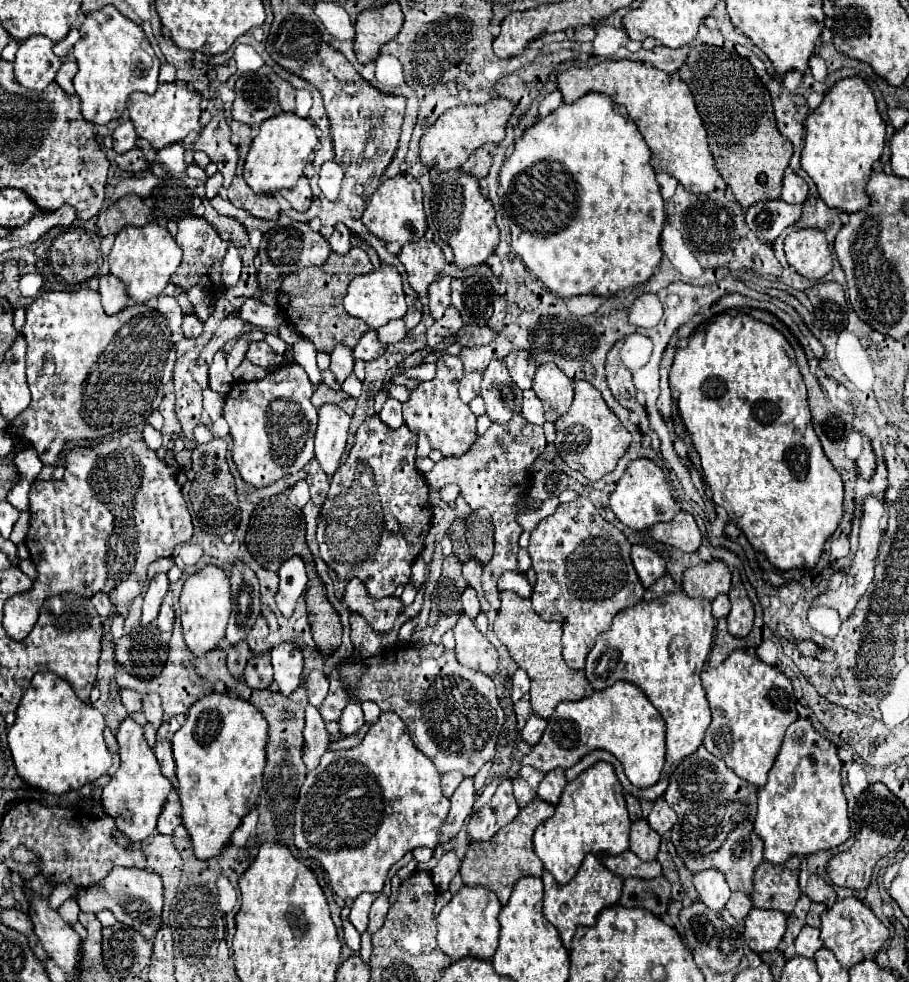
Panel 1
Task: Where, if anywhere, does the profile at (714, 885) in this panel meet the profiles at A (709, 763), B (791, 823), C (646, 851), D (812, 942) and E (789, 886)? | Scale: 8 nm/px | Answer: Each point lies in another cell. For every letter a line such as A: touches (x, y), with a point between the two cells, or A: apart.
A: touches (721, 872)
B: apart
C: apart
D: apart
E: apart

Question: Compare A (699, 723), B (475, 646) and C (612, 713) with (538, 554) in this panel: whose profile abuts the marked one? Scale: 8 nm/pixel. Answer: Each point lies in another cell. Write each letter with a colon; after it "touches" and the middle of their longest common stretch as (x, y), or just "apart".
A: touches (607, 629)
B: apart
C: apart

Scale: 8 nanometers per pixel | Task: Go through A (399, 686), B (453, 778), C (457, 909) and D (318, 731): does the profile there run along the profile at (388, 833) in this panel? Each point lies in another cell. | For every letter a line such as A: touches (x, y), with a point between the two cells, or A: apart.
A: touches (412, 740)
B: touches (441, 788)
C: apart
D: touches (319, 761)

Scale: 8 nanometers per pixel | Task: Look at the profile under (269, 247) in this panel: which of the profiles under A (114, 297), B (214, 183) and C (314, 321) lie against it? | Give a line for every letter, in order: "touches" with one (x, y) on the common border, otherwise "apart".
A: apart
B: apart
C: touches (303, 268)

